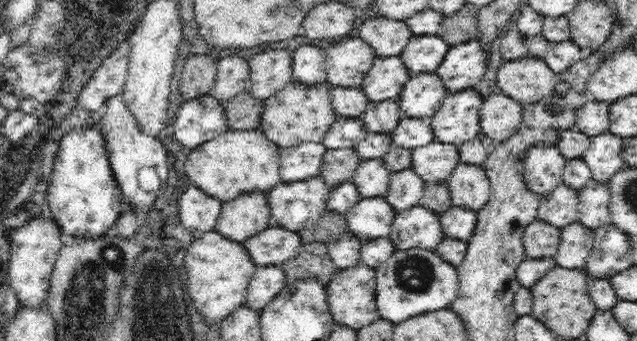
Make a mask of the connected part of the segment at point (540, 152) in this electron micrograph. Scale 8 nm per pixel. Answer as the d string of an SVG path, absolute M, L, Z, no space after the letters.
M536 145L526 153L525 158L521 159L521 163L524 163L524 173L522 175L524 183L534 193L541 196L549 194L558 184L563 183L563 172L566 162L557 145Z

